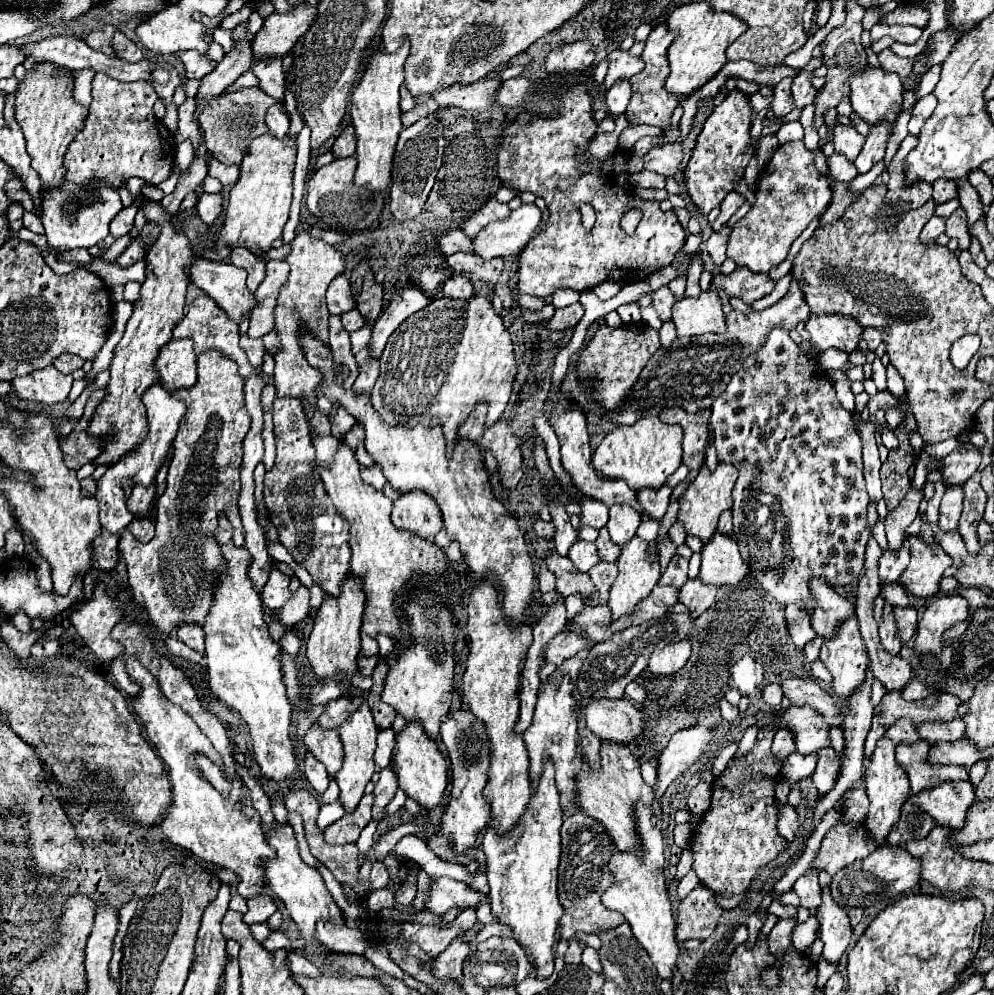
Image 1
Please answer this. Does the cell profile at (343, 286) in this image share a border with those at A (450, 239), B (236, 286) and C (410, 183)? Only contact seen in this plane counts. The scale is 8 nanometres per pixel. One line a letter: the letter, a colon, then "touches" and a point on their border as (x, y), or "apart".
A: apart
B: apart
C: apart

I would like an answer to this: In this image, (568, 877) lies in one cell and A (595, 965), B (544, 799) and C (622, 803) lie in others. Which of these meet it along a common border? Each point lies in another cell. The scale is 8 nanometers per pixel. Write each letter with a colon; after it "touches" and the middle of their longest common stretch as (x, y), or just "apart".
A: touches (582, 953)
B: touches (558, 879)
C: touches (601, 823)

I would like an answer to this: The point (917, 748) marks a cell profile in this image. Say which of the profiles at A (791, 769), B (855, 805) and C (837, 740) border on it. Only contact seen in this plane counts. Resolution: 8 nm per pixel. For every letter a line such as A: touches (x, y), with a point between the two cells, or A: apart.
A: apart
B: apart
C: apart

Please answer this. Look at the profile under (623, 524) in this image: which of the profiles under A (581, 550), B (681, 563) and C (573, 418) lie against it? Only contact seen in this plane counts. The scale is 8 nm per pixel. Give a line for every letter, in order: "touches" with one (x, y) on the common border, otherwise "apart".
A: apart
B: apart
C: touches (621, 504)

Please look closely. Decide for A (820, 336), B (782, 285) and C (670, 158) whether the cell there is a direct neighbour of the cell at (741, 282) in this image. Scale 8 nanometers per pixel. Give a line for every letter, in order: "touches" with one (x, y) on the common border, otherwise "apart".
A: apart
B: touches (766, 295)
C: apart

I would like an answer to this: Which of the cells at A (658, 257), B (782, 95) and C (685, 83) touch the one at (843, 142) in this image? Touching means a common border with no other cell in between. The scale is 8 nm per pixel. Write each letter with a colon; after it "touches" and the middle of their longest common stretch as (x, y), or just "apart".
A: apart
B: apart
C: apart

